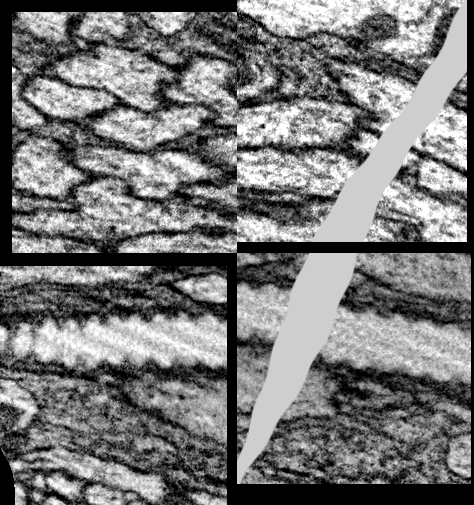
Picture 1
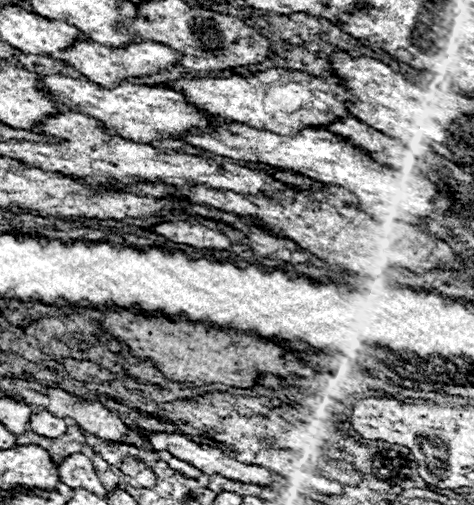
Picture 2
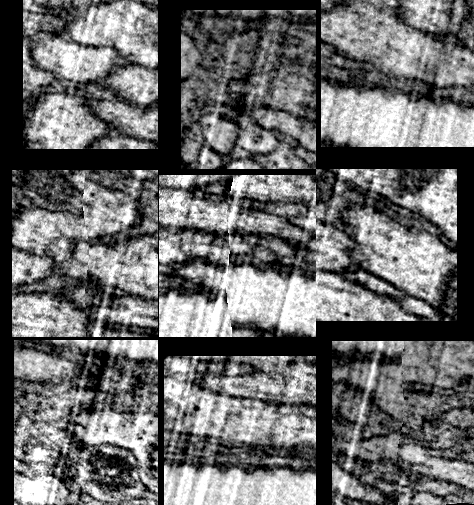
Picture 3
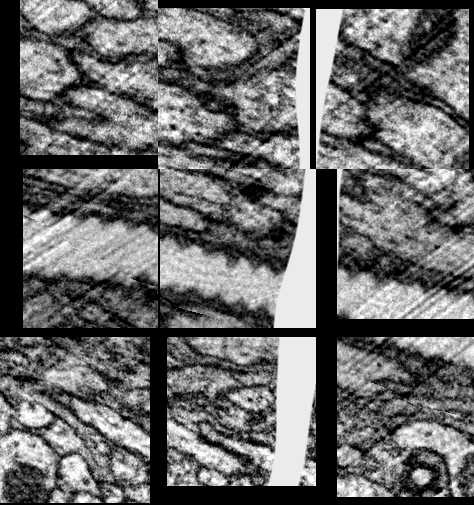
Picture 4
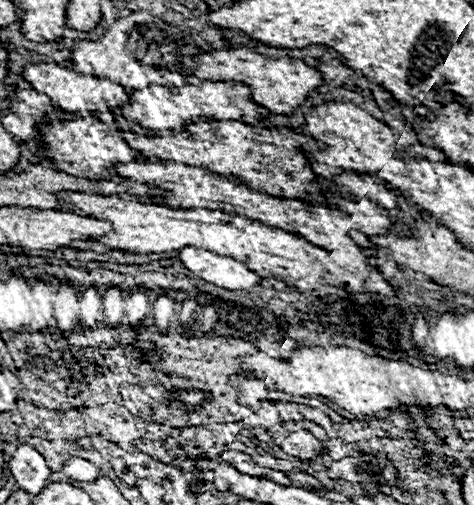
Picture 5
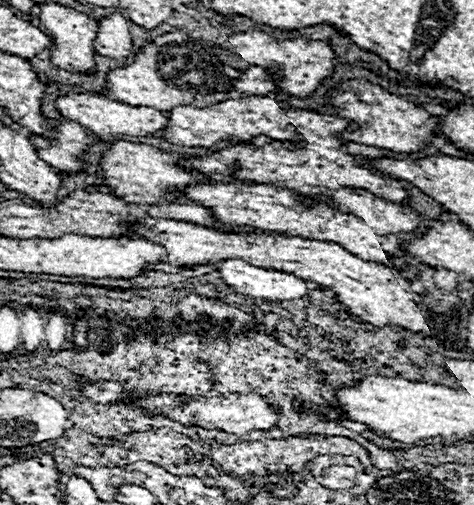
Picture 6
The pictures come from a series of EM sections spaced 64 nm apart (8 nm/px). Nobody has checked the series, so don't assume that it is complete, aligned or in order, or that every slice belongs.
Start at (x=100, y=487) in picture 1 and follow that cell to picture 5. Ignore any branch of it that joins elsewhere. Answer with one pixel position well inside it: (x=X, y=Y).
(x=77, y=468)

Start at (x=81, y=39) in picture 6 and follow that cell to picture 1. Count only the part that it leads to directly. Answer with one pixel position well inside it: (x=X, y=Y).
(x=46, y=17)

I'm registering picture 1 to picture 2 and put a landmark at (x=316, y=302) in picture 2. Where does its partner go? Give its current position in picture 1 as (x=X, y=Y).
(x=413, y=336)

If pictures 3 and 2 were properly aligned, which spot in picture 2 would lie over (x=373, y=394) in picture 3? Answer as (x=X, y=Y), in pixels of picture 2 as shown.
(x=178, y=356)

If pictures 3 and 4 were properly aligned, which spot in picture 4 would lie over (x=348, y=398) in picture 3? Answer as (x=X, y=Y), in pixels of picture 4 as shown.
(x=124, y=344)

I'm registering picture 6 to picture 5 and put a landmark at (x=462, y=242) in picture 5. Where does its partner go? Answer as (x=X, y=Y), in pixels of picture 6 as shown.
(x=465, y=230)

